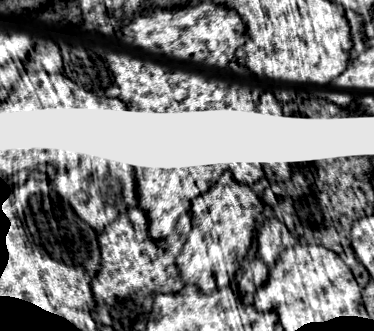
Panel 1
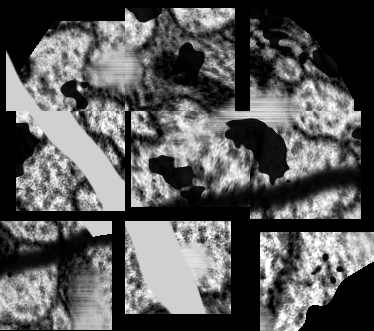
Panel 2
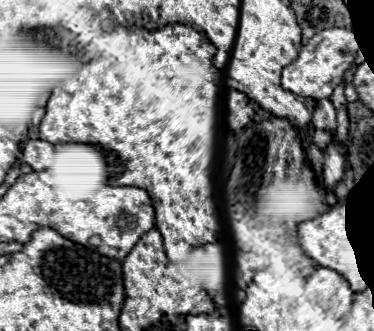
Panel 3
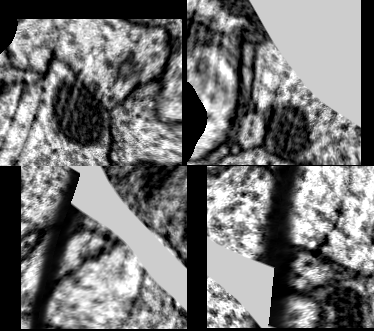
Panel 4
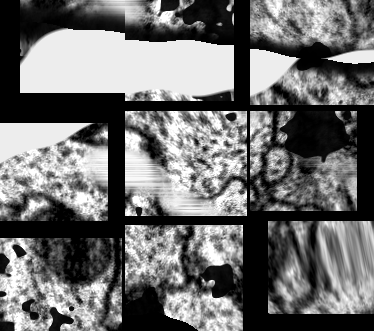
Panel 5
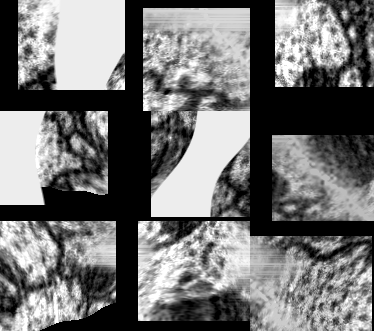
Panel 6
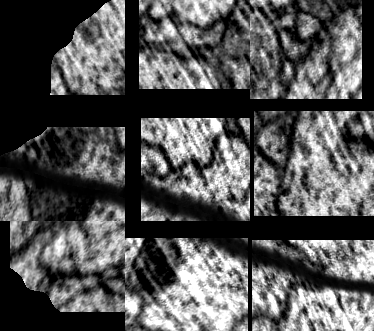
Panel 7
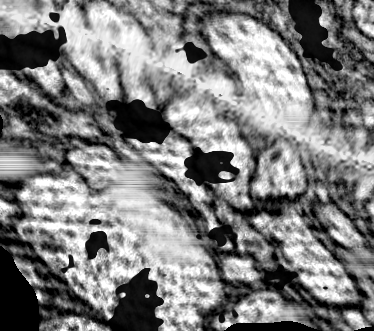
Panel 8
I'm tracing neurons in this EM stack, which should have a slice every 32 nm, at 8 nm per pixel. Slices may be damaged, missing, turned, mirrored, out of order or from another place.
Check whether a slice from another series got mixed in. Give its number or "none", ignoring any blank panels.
8

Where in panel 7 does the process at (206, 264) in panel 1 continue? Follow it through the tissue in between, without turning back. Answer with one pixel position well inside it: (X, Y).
(182, 123)

